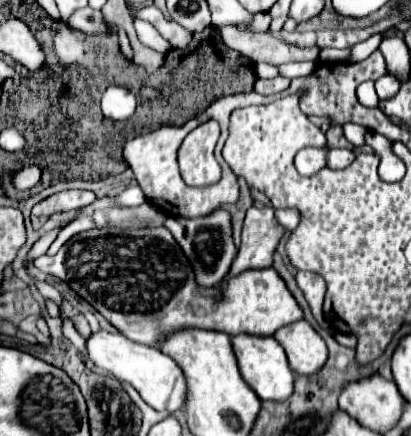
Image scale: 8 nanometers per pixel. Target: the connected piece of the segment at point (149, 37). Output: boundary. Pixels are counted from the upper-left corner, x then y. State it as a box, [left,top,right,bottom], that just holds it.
[134,20,170,54]

